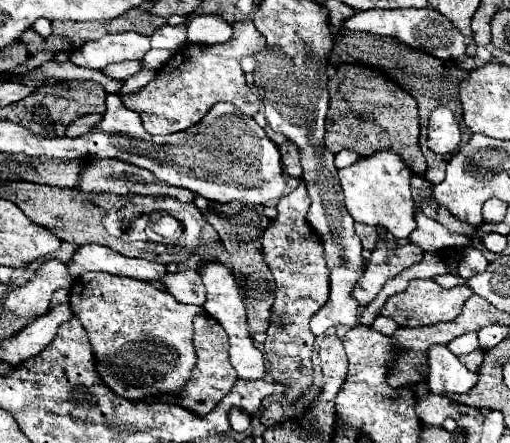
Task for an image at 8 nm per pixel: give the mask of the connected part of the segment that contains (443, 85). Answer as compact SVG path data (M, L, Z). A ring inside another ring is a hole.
M331 28L333 34L333 50L329 54L329 62L333 66L345 64L345 62L359 62L359 64L371 64L383 70L387 76L391 76L401 88L405 88L419 104L419 116L421 116L421 136L419 144L427 144L427 116L431 108L437 104L449 104L451 110L461 110L459 104L459 78L455 76L455 66L447 60L439 60L435 56L427 56L425 52L407 48L403 42L395 38L381 38L375 34L365 32L351 32L347 28Z

